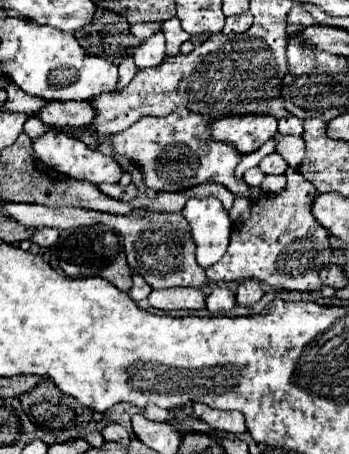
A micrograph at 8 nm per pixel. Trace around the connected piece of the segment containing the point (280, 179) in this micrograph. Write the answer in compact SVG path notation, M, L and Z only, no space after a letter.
M267 176L265 182L261 182L261 190L265 192L281 192L287 184L287 178L285 176Z

